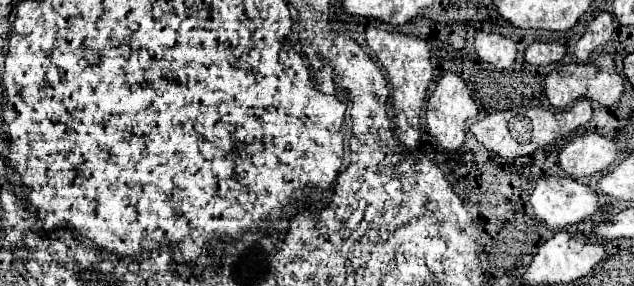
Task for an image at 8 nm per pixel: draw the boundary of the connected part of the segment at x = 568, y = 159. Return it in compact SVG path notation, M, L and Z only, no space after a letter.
M586 134L562 146L560 168L572 178L584 178L602 172L614 162L616 146L600 134Z

